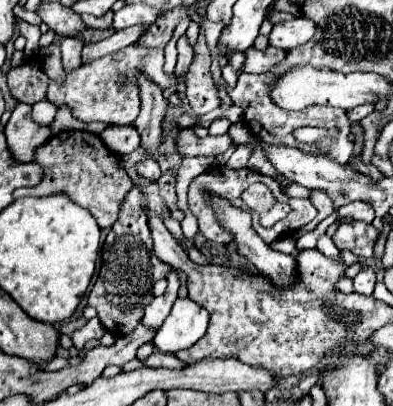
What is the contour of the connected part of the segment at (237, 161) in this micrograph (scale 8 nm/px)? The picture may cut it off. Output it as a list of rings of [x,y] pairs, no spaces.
[[[239,145],[237,149],[235,149],[235,153],[229,157],[229,167],[233,167],[233,169],[241,169],[241,167],[247,167],[247,161],[249,161],[249,157],[251,157],[251,149],[249,147],[245,147],[245,145]]]

